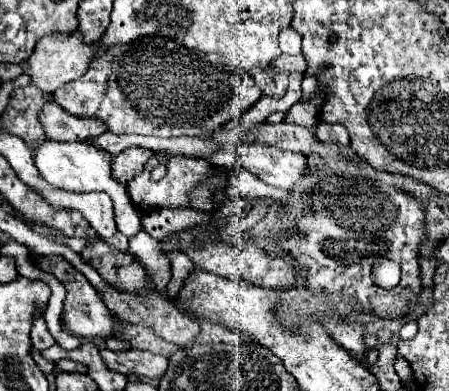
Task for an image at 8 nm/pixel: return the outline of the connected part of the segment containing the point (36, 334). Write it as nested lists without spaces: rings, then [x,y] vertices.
[[[43,313],[36,314],[34,316],[34,324],[32,324],[32,332],[30,332],[30,338],[32,338],[32,346],[36,350],[46,350],[54,344],[54,338],[52,334],[48,332],[48,326],[46,326],[46,320],[43,318]]]

